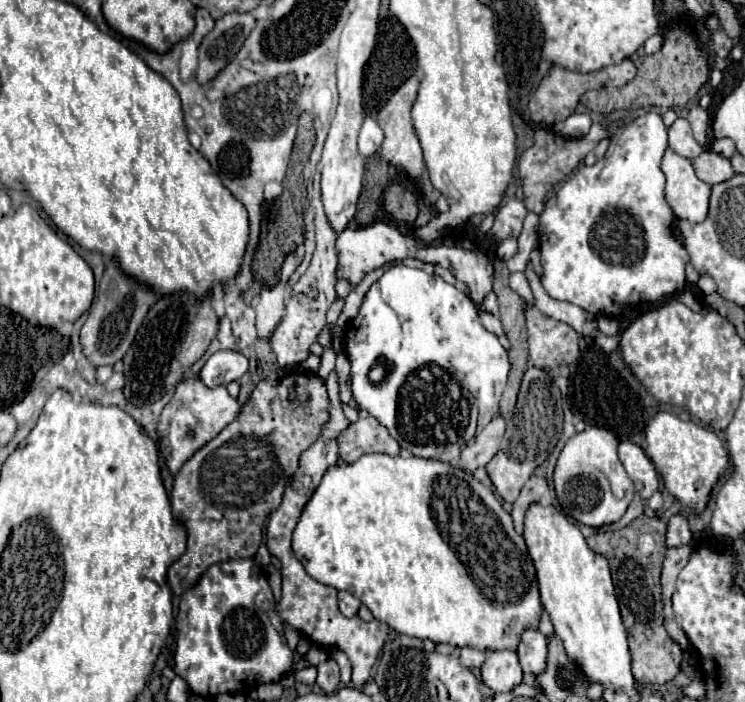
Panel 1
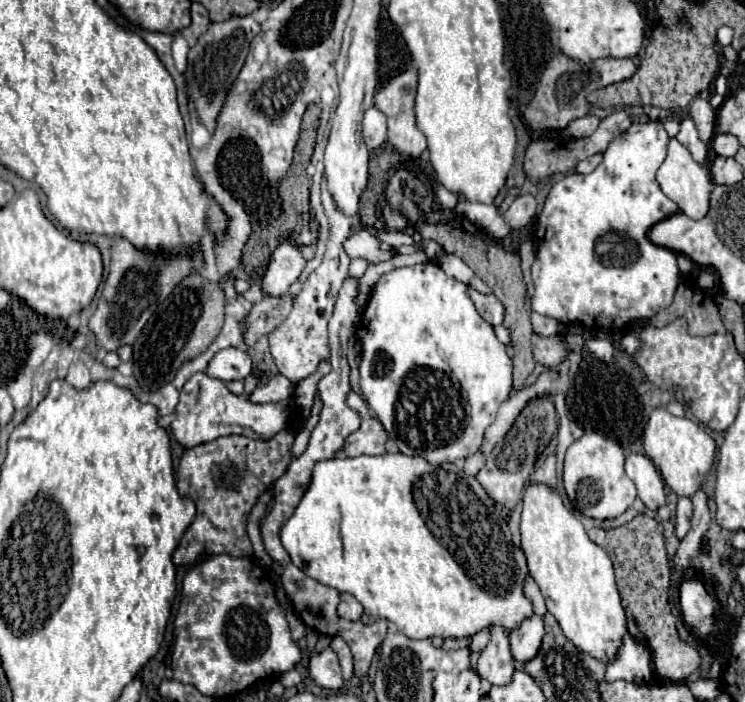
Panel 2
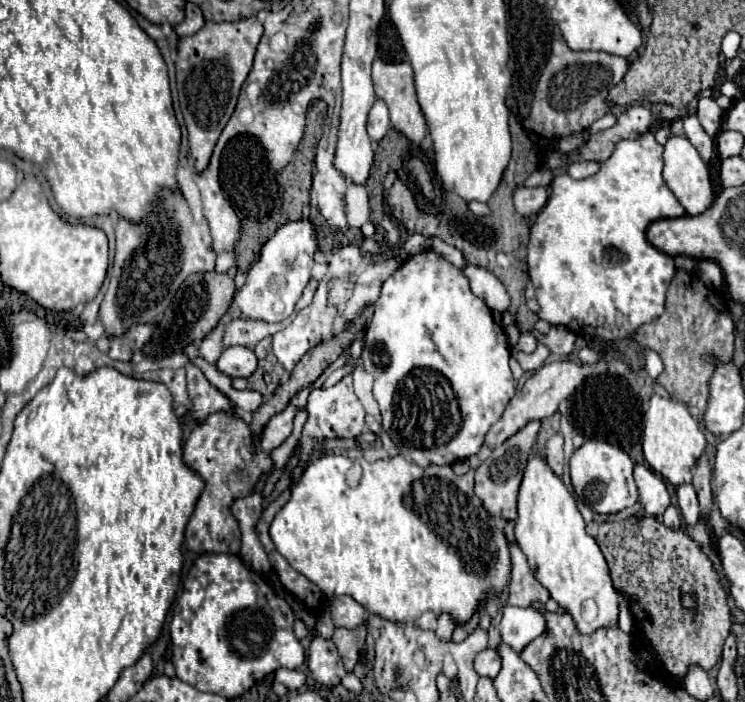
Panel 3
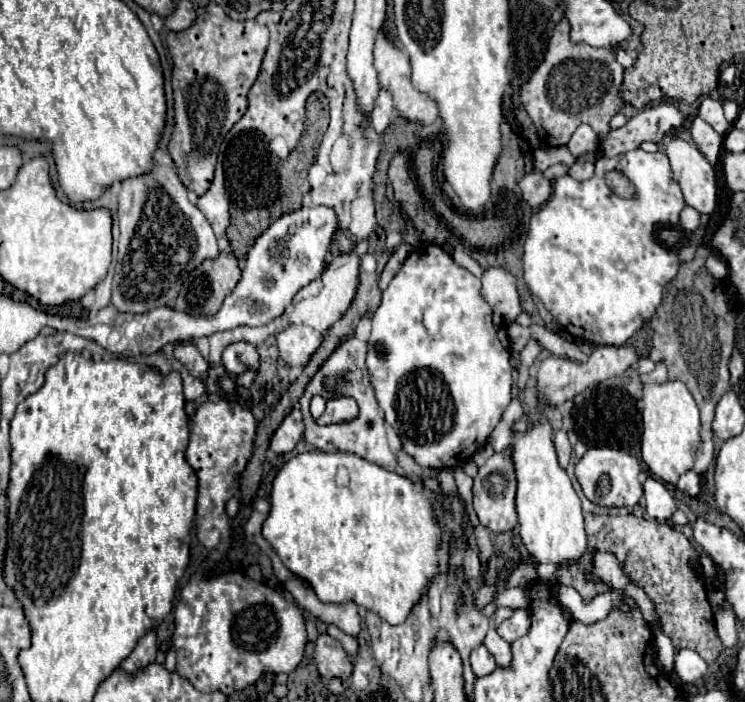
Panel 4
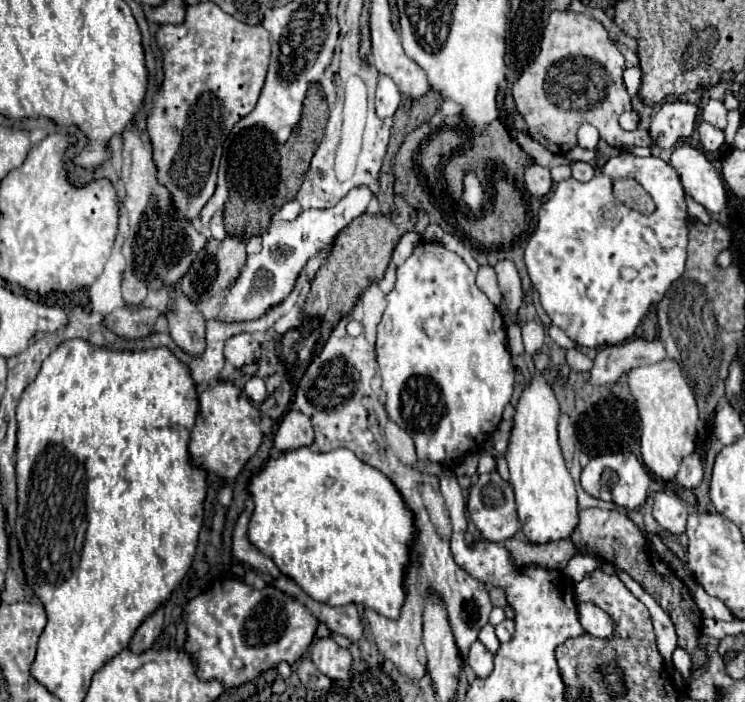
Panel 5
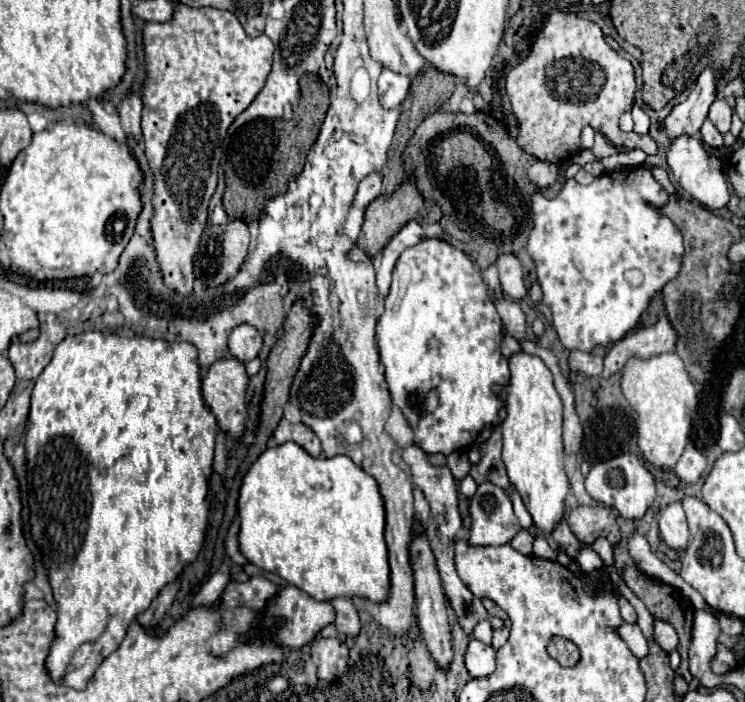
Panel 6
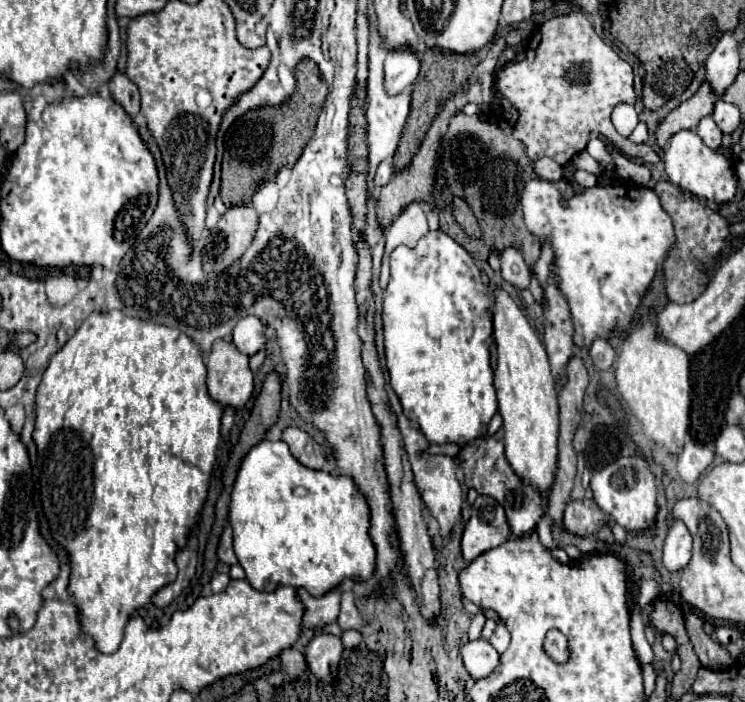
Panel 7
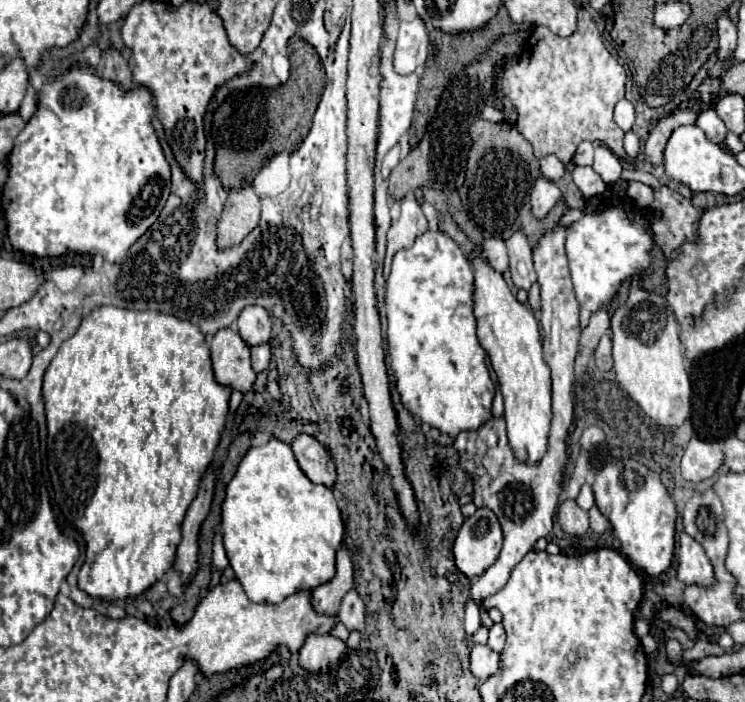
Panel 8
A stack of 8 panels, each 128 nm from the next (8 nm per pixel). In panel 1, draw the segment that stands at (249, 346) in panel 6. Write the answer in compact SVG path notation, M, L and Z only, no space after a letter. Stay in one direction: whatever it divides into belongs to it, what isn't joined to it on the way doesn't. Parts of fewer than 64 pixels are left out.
M220 350L214 352L204 368L200 370L200 378L206 386L230 384L240 380L248 370L248 358L236 350Z

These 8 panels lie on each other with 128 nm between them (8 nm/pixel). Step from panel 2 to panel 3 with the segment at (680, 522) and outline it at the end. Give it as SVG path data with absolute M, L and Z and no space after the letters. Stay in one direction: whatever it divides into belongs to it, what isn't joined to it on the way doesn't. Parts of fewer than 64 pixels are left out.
M692 484L678 486L678 504L680 504L680 512L686 524L694 526L700 520L700 508L698 508L698 496Z

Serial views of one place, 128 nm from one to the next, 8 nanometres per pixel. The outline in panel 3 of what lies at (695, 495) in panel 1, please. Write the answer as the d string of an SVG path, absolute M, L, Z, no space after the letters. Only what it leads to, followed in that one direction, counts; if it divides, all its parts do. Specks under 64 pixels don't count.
M652 394L650 408L644 413L642 436L643 455L650 468L674 486L680 486L682 482L692 482L692 470L704 448L706 448L704 432L700 430L698 420L690 414L688 406L680 400Z

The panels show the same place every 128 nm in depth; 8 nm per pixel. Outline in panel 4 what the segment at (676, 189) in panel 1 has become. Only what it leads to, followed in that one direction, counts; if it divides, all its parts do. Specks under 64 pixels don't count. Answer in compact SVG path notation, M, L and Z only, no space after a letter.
M674 138L666 146L666 156L670 158L672 172L678 178L686 204L696 208L700 214L714 214L716 174L704 154L694 144Z

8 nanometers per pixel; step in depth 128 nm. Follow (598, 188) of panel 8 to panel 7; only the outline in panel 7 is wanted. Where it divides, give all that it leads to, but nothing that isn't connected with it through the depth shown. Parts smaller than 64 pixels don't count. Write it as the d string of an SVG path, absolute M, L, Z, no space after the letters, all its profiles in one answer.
M576 170L574 180L576 180L576 184L580 188L594 188L598 184L598 178L594 174L590 174L590 172L584 172L584 170Z

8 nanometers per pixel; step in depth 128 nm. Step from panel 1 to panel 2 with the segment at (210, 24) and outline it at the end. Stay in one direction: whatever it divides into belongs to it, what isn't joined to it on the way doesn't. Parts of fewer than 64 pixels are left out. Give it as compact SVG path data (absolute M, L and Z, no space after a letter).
M192 2L192 8L190 8L190 16L192 16L192 24L188 28L184 28L180 34L184 36L184 40L194 46L196 40L208 30L208 24L210 24L210 18L208 18L208 10L198 4L198 2Z

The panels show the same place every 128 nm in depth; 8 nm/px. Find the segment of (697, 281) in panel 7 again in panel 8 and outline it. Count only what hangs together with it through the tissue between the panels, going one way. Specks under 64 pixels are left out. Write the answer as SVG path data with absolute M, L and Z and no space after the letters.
M668 186L654 190L654 208L662 210L662 218L652 224L656 244L664 250L666 258L674 258L682 242L696 240L700 210L696 210L688 198Z

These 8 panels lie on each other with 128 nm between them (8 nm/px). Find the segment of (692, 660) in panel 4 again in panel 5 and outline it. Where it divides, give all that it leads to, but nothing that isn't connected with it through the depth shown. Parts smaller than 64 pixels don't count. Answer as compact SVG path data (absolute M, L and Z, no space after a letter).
M676 648L674 654L672 654L672 662L674 662L674 668L678 672L682 672L682 676L688 680L690 678L690 670L692 670L692 660L690 660L688 652L682 650L682 648Z

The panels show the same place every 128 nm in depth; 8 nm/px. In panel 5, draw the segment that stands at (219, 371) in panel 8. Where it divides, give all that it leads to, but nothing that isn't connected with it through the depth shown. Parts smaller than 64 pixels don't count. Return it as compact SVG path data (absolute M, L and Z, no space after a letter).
M218 382L216 386L208 386L200 394L200 416L196 418L190 436L192 462L206 472L214 472L222 482L236 478L262 442L259 424L258 410L248 402L248 398L242 398L242 390L236 384Z

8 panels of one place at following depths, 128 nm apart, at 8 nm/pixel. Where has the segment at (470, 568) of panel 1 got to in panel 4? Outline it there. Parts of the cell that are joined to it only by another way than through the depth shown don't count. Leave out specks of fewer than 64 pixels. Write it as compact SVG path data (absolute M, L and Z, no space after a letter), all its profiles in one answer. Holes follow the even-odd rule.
M304 452L284 462L276 472L272 482L272 512L262 524L262 536L278 552L282 564L306 580L324 604L352 600L376 612L388 624L402 624L424 588L440 572L440 564L448 562L448 550L462 540L466 524L464 504L458 498L442 496L438 480L416 486L408 478L350 452ZM338 466L348 470L350 482L346 486L336 486L334 482ZM440 536L448 540L448 548L438 548Z

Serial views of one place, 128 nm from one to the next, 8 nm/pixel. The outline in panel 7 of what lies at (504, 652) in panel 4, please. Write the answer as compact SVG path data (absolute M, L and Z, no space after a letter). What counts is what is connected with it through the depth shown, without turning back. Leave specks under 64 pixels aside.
M484 614L472 616L472 624L470 624L470 630L468 630L468 638L470 638L470 640L478 640L478 638L480 638L480 632L482 632L484 622L486 622Z

